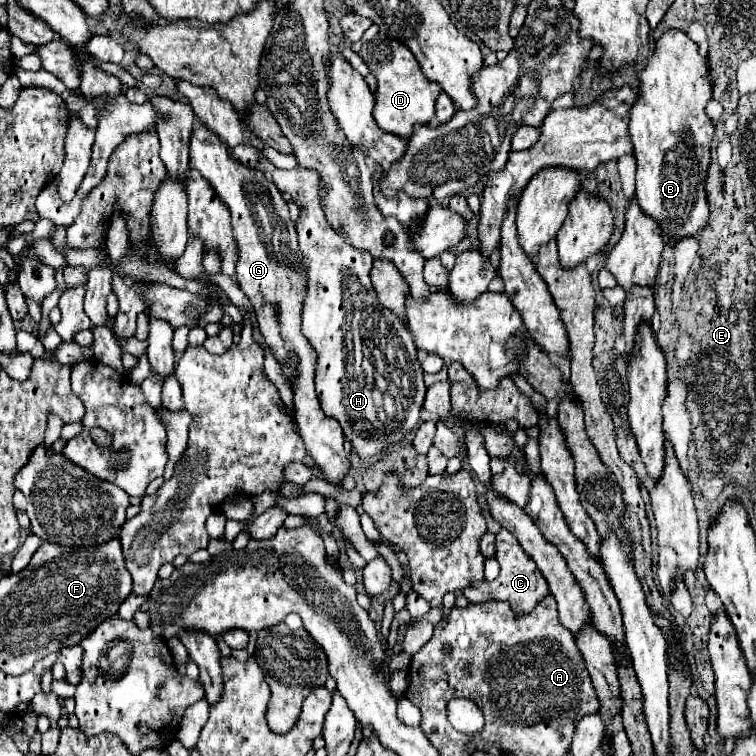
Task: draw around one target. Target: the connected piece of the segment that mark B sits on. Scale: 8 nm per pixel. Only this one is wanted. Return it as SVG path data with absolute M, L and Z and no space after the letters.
M666 31L648 59L648 65L638 73L640 93L630 109L630 137L636 157L636 201L642 211L654 217L670 243L680 237L696 235L708 221L708 201L704 193L706 169L710 165L710 141L714 135L714 125L706 115L706 105L712 99L712 83L708 79L708 61L700 55L698 45L682 31Z

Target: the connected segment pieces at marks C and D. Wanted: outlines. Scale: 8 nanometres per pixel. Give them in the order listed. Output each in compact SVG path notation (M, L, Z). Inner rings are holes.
M504 527L496 535L496 559L500 563L500 575L494 581L472 583L468 589L464 589L464 595L470 603L484 603L490 599L498 599L498 601L508 601L516 613L528 613L536 607L540 599L544 599L550 593L548 583L538 571L536 563L532 563L532 559L524 555L524 549L520 547L518 539Z
M372 39L362 45L360 57L378 81L374 119L384 131L408 139L412 135L412 125L430 123L434 117L434 103L442 89L422 75L416 57L404 43L398 43L396 39Z

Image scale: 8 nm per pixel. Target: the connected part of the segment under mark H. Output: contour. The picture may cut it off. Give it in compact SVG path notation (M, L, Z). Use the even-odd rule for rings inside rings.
M240 143L238 147L230 149L230 155L238 163L244 163L244 167L268 173L272 183L276 183L276 187L284 195L288 195L302 211L302 217L298 217L296 221L298 243L304 255L302 261L308 265L308 297L302 309L302 333L318 353L316 393L324 413L340 421L346 439L352 443L362 459L382 455L392 443L408 441L420 421L420 409L426 393L424 371L416 357L418 349L412 341L410 331L396 315L392 315L392 311L380 307L380 301L376 299L376 291L370 283L370 269L374 261L372 255L368 255L368 251L354 249L348 239L344 239L342 233L338 233L328 223L320 201L320 175L316 175L316 171L304 167L296 167L290 171L278 169L272 161L268 161L266 155L260 155L260 151L252 151L248 143Z

